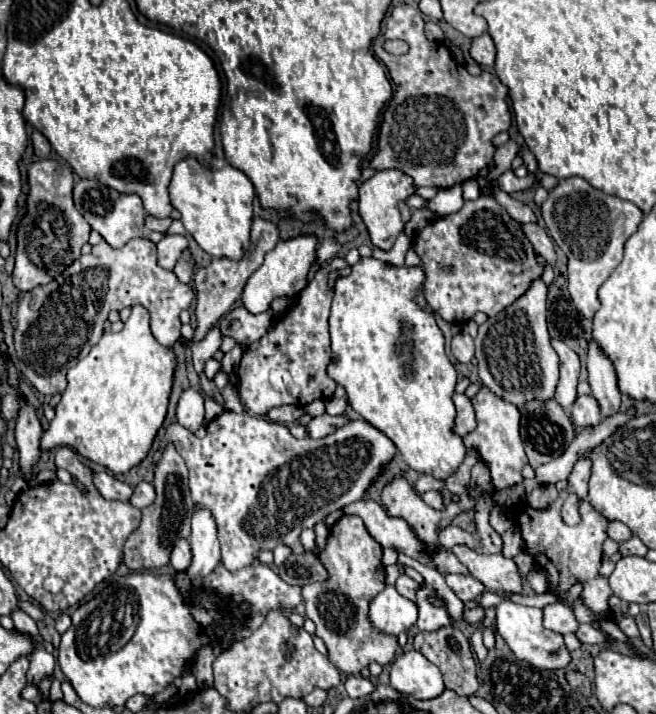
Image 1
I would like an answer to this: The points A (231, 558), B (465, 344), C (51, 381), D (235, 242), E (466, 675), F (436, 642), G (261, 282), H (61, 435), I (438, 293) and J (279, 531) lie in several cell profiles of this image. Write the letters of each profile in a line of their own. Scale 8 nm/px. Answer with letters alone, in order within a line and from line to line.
A J
B
C
D
E F
G
H
I

